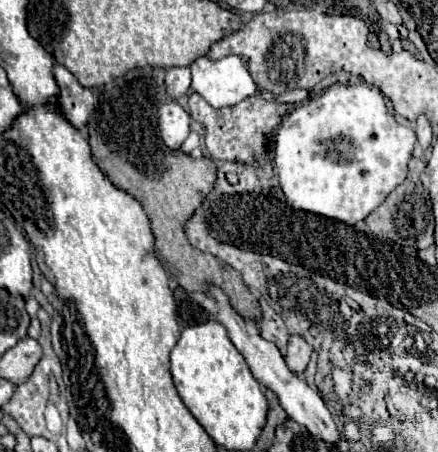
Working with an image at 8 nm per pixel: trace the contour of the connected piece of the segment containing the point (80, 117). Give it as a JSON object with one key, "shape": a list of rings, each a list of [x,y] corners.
{"shape":[[[61,64],[55,66],[53,70],[55,74],[55,80],[59,84],[59,90],[61,90],[61,98],[59,98],[59,104],[61,104],[61,110],[63,110],[63,116],[77,128],[77,130],[85,130],[87,126],[87,120],[89,120],[89,114],[93,112],[95,104],[97,104],[97,98],[95,94],[81,86],[77,82],[77,78]]]}

